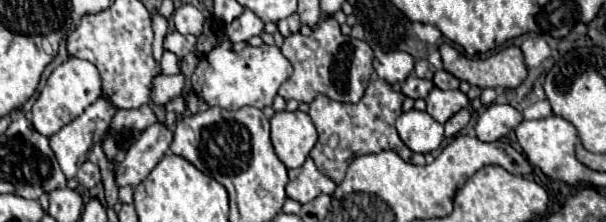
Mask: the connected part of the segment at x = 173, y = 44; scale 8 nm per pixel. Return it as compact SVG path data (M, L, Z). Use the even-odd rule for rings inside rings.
M173 31L165 37L165 49L169 49L171 53L175 53L179 59L183 59L187 53L195 51L195 37L191 35L181 35L179 31Z

